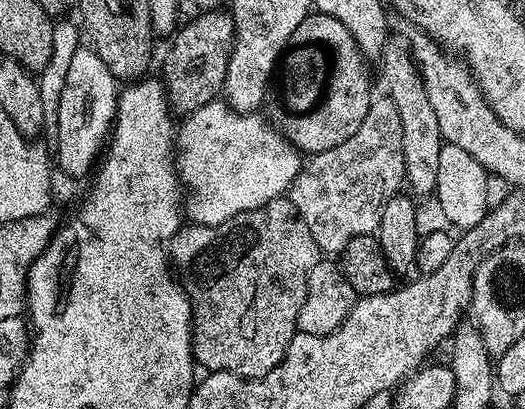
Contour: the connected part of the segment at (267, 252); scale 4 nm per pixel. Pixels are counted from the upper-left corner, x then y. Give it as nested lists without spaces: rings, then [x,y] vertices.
[[[286,196],[273,199],[253,211],[237,215],[220,225],[184,224],[173,235],[169,246],[169,257],[173,262],[174,272],[182,284],[183,292],[191,300],[191,353],[195,356],[196,366],[203,368],[204,365],[204,370],[212,373],[234,373],[236,378],[251,379],[265,376],[269,371],[273,371],[273,367],[282,363],[285,351],[297,332],[295,324],[297,323],[297,315],[301,311],[301,303],[305,303],[309,271],[313,271],[313,267],[321,260],[321,250],[318,243],[313,239],[309,227],[297,215],[293,203],[287,200]]]

